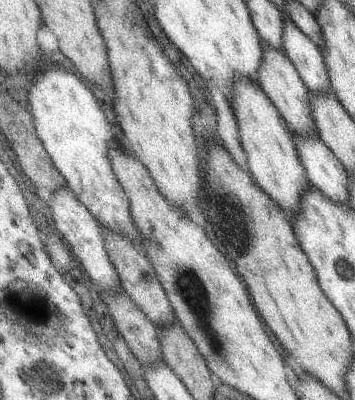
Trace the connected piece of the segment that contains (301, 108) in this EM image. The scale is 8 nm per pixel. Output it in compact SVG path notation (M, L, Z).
M262 44L262 56L258 67L257 84L278 109L289 129L296 135L317 135L317 128L309 107L309 90L300 78L296 67L281 51Z

